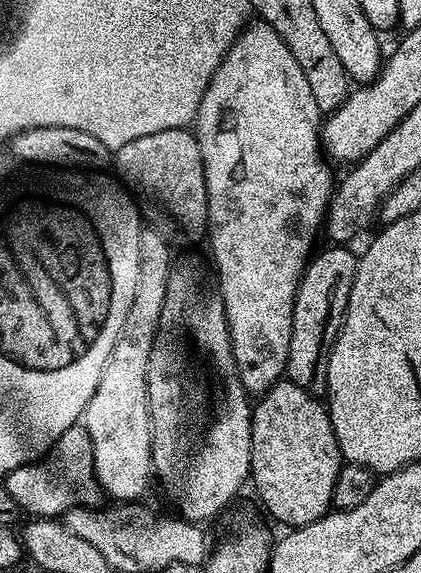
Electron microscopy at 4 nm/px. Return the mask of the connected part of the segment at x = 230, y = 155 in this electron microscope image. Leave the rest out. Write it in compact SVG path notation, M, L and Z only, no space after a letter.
M247 24L238 34L234 46L224 55L220 67L214 72L204 91L204 99L200 99L196 122L196 136L204 159L204 179L208 187L208 242L210 241L210 253L214 256L212 269L216 274L218 292L222 294L222 302L226 307L226 322L230 328L230 342L234 348L236 372L242 381L242 386L250 395L267 393L277 381L283 380L288 359L288 347L292 339L292 315L294 314L298 281L302 278L302 272L306 270L306 266L315 252L314 244L318 241L318 233L320 237L323 232L326 210L330 208L330 199L334 196L336 188L336 177L330 174L331 162L324 156L322 144L324 117L316 107L312 87L308 87L308 79L304 79L304 71L300 71L300 63L296 63L292 51L288 51L284 39L280 39L280 35L271 25L257 24Z

